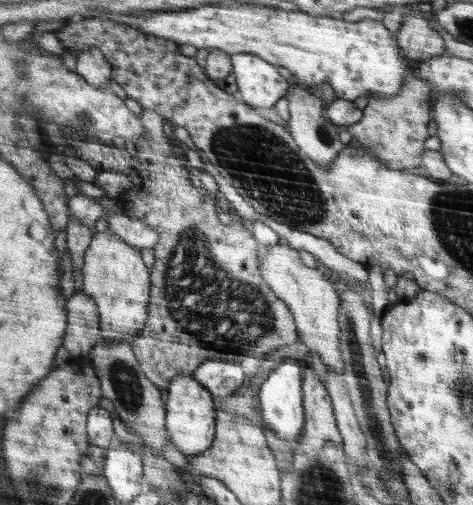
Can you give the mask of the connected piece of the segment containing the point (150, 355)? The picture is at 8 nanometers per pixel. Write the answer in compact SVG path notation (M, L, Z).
M143 108L140 122L144 126L144 136L136 144L136 156L70 127L62 128L66 145L58 149L67 155L79 156L98 171L115 170L124 174L131 182L131 187L123 192L124 202L128 204L124 213L136 216L146 226L153 227L160 238L160 242L152 250L154 265L150 268L152 292L148 320L138 337L130 340L146 378L160 389L168 389L179 374L191 374L206 360L230 358L230 361L234 361L234 358L250 358L252 354L258 358L266 358L267 354L282 350L282 346L296 343L300 340L300 333L292 312L262 279L261 258L256 252L259 242L244 228L243 221L235 220L224 226L216 218L214 200L208 198L204 190L194 190L190 186L188 170L178 162L164 133L163 116Z

